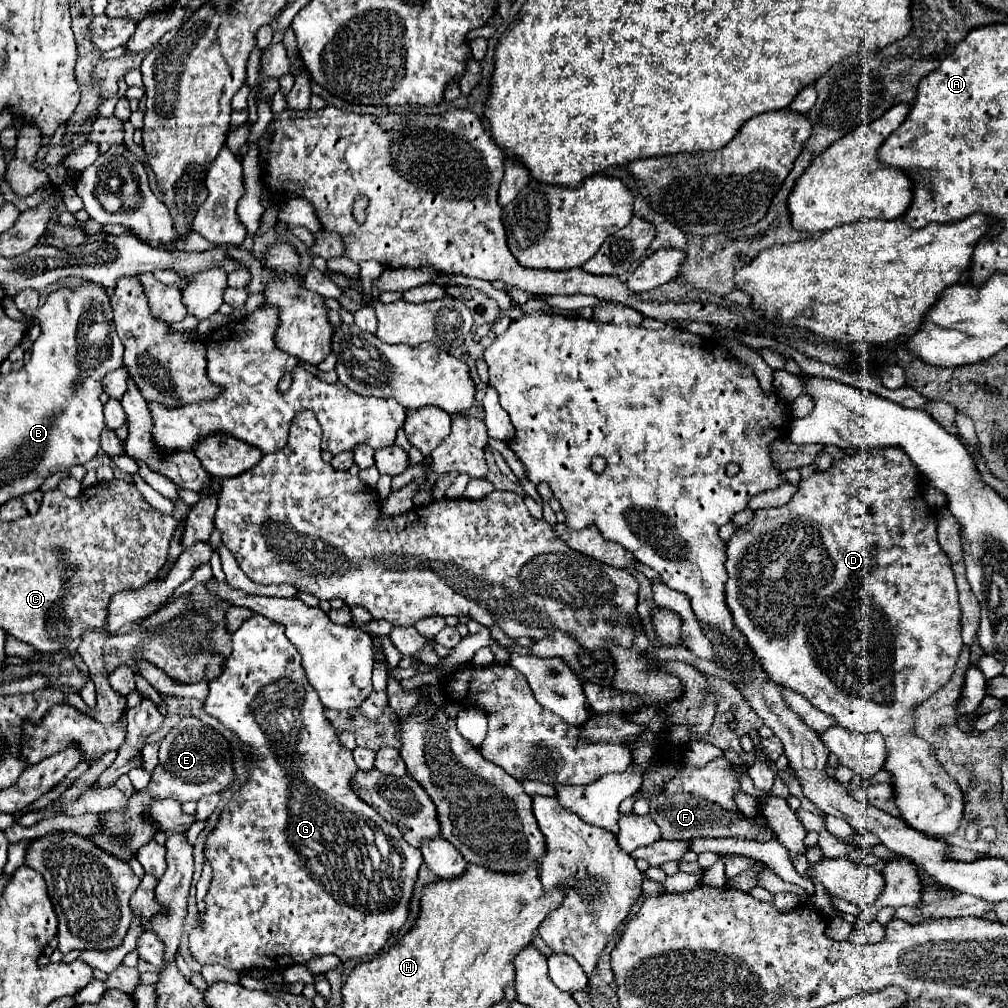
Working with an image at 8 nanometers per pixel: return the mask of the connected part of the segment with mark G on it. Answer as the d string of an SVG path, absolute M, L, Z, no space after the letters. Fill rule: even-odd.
M252 615L248 621L244 621L232 635L232 653L226 661L226 667L222 675L214 681L210 681L210 695L204 703L204 711L218 719L224 727L228 727L240 743L246 747L246 767L248 767L248 779L242 785L238 793L232 795L228 805L222 809L220 819L216 827L208 833L206 843L204 843L204 857L212 865L212 883L210 889L204 897L206 901L206 913L202 915L204 919L204 929L200 929L200 935L190 935L190 951L194 959L200 963L218 963L234 971L250 971L250 969L268 969L268 971L280 971L288 965L304 963L312 957L318 955L336 955L340 961L356 959L356 957L370 957L378 955L386 941L396 935L406 919L408 919L408 909L410 909L410 899L414 893L414 883L418 879L418 869L422 865L422 853L420 849L410 847L404 843L402 833L398 831L396 825L384 821L368 803L360 801L360 797L354 791L354 775L358 771L352 751L340 745L336 729L330 725L330 721L324 717L324 707L318 699L318 693L312 689L308 683L304 669L300 665L300 655L296 653L294 645L286 639L284 627L280 623L274 623L262 615ZM364 837L376 837L374 843L366 843Z

